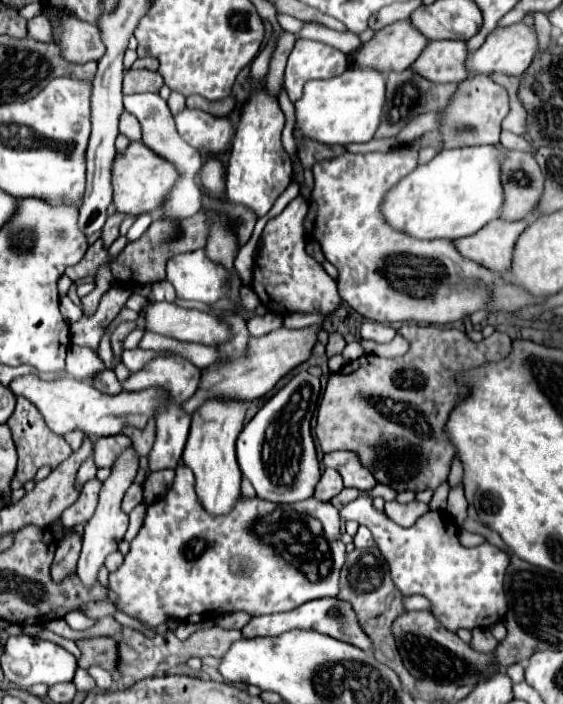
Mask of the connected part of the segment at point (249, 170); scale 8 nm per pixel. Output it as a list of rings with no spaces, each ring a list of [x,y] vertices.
[[[264,86],[252,90],[250,98],[240,108],[240,120],[232,140],[228,176],[226,176],[226,198],[228,202],[252,208],[258,218],[268,214],[276,198],[290,184],[292,162],[280,142],[282,128],[284,128],[284,114],[276,98],[270,96]]]

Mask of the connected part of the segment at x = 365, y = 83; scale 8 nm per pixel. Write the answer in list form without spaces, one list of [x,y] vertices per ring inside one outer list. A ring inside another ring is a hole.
[[[348,68],[348,72],[328,78],[328,80],[312,80],[304,86],[302,98],[296,106],[296,126],[294,136],[312,138],[320,144],[352,144],[352,142],[368,142],[376,132],[376,124],[380,124],[380,108],[384,106],[386,96],[386,80],[380,72],[372,68]]]

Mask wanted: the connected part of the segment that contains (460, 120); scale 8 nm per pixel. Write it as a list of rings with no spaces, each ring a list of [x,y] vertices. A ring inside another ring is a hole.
[[[474,76],[458,82],[456,92],[448,104],[438,112],[440,114],[440,136],[442,150],[462,148],[462,146],[482,146],[496,144],[500,136],[500,122],[508,114],[508,94],[502,86],[492,82],[488,76]]]

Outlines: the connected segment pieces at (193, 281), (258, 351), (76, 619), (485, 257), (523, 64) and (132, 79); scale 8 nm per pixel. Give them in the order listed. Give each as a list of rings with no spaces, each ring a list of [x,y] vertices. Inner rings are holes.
[[[204,250],[172,256],[166,272],[166,280],[176,288],[176,294],[182,300],[212,304],[224,298],[226,274],[204,256]]]
[[[314,324],[308,328],[300,328],[300,330],[280,328],[280,330],[274,330],[266,336],[250,338],[248,358],[212,364],[208,370],[202,372],[202,384],[198,386],[198,392],[184,404],[184,410],[188,414],[192,414],[204,402],[204,398],[212,398],[212,396],[216,396],[216,398],[220,398],[220,396],[222,398],[240,398],[246,402],[264,396],[266,392],[270,392],[276,386],[276,382],[282,376],[286,376],[296,366],[308,362],[308,358],[312,356],[312,348],[318,342],[320,330],[322,330],[322,326]]]
[[[70,612],[70,614],[64,616],[64,620],[66,620],[68,626],[72,626],[74,630],[86,630],[86,628],[90,628],[90,626],[96,622],[96,620],[88,618],[88,616],[82,614],[82,612]]]
[[[496,218],[488,222],[480,232],[454,240],[454,246],[464,258],[492,272],[506,272],[512,262],[512,248],[526,226],[526,220],[508,222]]]
[[[520,22],[520,24],[508,26],[508,28],[492,30],[478,50],[466,52],[464,66],[472,74],[488,74],[490,76],[492,72],[500,72],[500,74],[506,74],[506,76],[520,76],[520,74],[526,72],[528,64],[532,62],[536,48],[538,48],[538,40],[536,40],[534,28]]]
[[[126,70],[124,74],[124,94],[160,92],[162,86],[162,76],[152,70]]]

